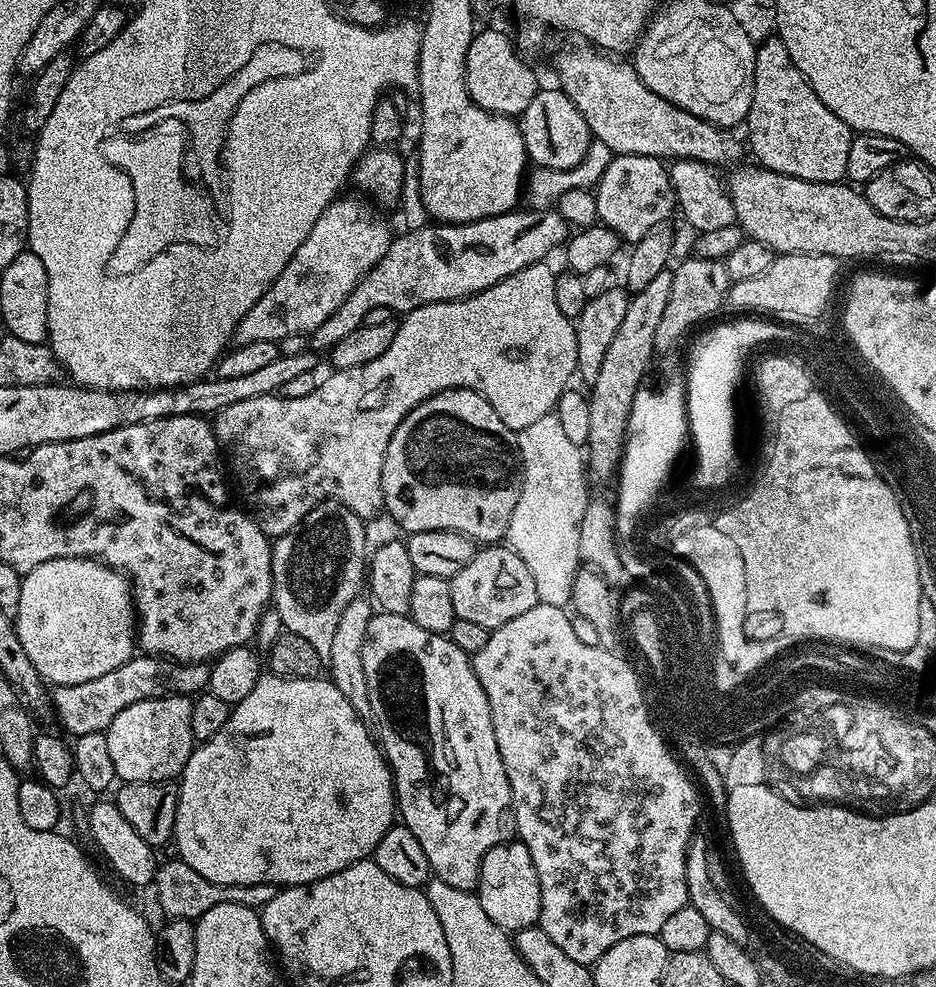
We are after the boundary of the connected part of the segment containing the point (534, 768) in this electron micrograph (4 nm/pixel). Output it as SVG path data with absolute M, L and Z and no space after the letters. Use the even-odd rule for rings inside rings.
M539 602L530 610L526 610L526 614L522 614L519 618L513 618L512 621L506 622L506 626L498 626L491 629L488 634L486 647L478 650L478 654L471 656L474 674L478 674L478 682L482 682L482 690L486 690L486 702L490 702L490 718L494 722L494 738L498 738L498 754L502 754L502 766L506 766L506 778L510 782L510 790L512 791L512 809L516 815L516 836L524 843L526 850L530 850L530 858L534 858L534 870L538 870L538 882L540 883L540 922L538 927L546 930L546 934L550 934L550 939L569 958L574 958L574 962L582 962L589 966L595 965L596 960L602 958L602 954L606 954L606 950L610 950L610 946L614 946L617 942L622 942L622 938L657 935L662 930L662 925L676 911L682 910L688 904L688 887L686 886L688 844L697 831L696 819L700 816L700 796L696 793L695 786L692 785L692 782L694 783L693 777L691 775L688 777L684 773L684 770L686 771L685 765L677 759L673 749L667 743L664 744L662 741L657 740L655 733L652 732L652 728L648 727L648 720L645 719L644 708L640 702L640 693L636 688L634 673L627 669L629 661L621 656L619 651L607 652L606 649L600 646L586 646L586 642L582 642L574 635L572 616L565 609Z

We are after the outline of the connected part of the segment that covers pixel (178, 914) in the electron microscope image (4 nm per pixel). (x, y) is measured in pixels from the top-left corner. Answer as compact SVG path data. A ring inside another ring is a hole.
M171 859L165 864L163 861L157 867L154 889L156 888L156 900L160 903L161 910L165 912L165 917L173 920L195 922L200 919L202 914L206 914L206 910L219 904L233 904L259 910L264 907L266 902L270 902L270 898L274 898L274 894L278 890L275 884L215 884L202 878L202 874L198 874L198 870L194 870L194 866L186 866L184 860Z

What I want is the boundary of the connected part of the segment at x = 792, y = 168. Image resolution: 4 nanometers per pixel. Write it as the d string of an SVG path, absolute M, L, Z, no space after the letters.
M779 35L756 44L754 90L748 111L746 144L757 156L759 167L810 182L841 183L847 177L846 158L850 154L853 131L834 114L794 66Z

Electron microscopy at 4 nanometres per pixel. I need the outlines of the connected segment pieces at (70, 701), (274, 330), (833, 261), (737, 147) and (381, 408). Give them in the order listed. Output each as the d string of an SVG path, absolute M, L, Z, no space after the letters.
M147 654L133 655L118 670L110 670L110 674L102 674L102 678L94 678L90 682L77 684L57 684L51 689L52 711L55 719L75 738L82 734L105 733L110 722L126 710L126 706L134 706L134 702L142 702L150 698L163 696L187 696L199 694L208 687L209 665L180 664L177 660L168 660L164 656Z
M337 198L314 222L314 230L306 234L306 242L298 246L294 258L278 274L278 278L250 306L250 310L236 325L234 337L237 345L246 342L270 342L286 338L286 334L311 334L354 290L354 286L386 254L392 244L394 232L375 212L367 199L344 200Z
M797 252L777 255L766 274L735 281L729 287L727 307L732 307L736 314L759 314L780 322L791 322L794 317L807 320L818 318L829 311L828 303L836 288L836 275L840 272L836 264L839 263L835 256L811 256Z
M576 42L573 48L564 48L556 56L556 76L559 87L568 95L570 102L578 106L582 118L586 118L586 126L592 131L595 139L601 140L613 154L625 156L626 154L642 154L643 156L677 156L680 160L701 160L701 165L716 166L721 164L724 170L731 169L739 165L740 160L746 156L746 148L735 135L731 128L723 128L717 124L712 124L708 120L698 118L654 94L642 78L638 78L635 67L628 64L624 58L617 58L587 42Z
M548 262L531 264L518 270L518 274L510 274L510 278L506 278L478 294L467 296L465 300L447 300L437 304L427 304L418 310L407 313L397 323L394 342L390 342L390 347L386 350L386 354L382 354L382 358L374 358L374 362L366 362L366 366L354 366L345 372L333 371L331 373L333 376L328 376L325 380L323 377L317 383L314 394L306 394L306 398L286 398L284 400L278 394L246 398L246 402L234 402L234 406L226 406L226 410L215 413L211 425L216 432L216 441L226 453L231 475L232 472L236 475L236 484L240 487L245 502L249 504L247 507L260 529L269 538L286 534L299 520L304 518L315 504L322 504L325 500L338 501L342 506L354 510L354 514L358 514L365 522L371 521L371 516L381 515L384 507L384 495L380 483L382 482L382 462L386 454L386 446L390 446L390 438L394 434L394 430L398 430L402 418L406 418L406 414L410 414L410 410L414 410L414 406L426 402L426 398L430 398L434 394L445 392L451 388L474 390L482 398L486 398L486 402L490 402L490 406L494 406L494 414L498 414L498 418L502 418L502 422L506 422L506 426L514 433L520 432L526 426L531 426L533 422L538 422L538 418L553 411L558 398L571 385L568 383L571 382L572 376L574 380L577 375L578 342L576 341L575 323L568 320L566 314L562 314L562 310L558 310L558 302L554 298L554 282L557 273L552 272L550 265L551 263Z

